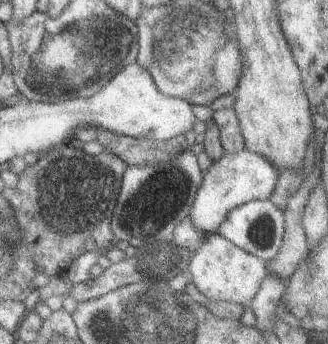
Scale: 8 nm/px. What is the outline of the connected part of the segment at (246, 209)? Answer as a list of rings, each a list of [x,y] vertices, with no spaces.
[[[253,199],[232,208],[216,230],[224,239],[266,263],[279,250],[284,233],[282,212],[269,199]]]

